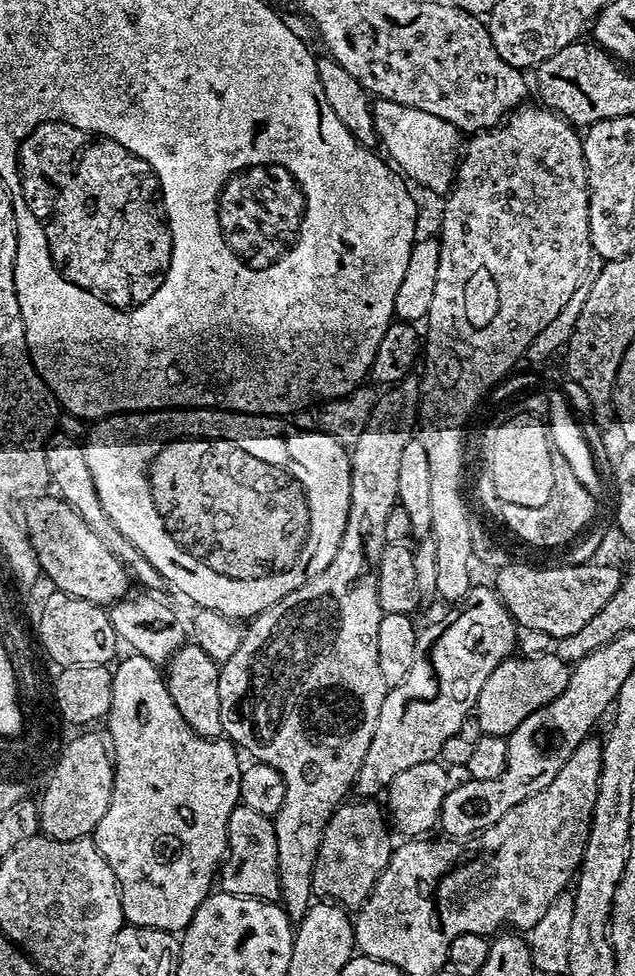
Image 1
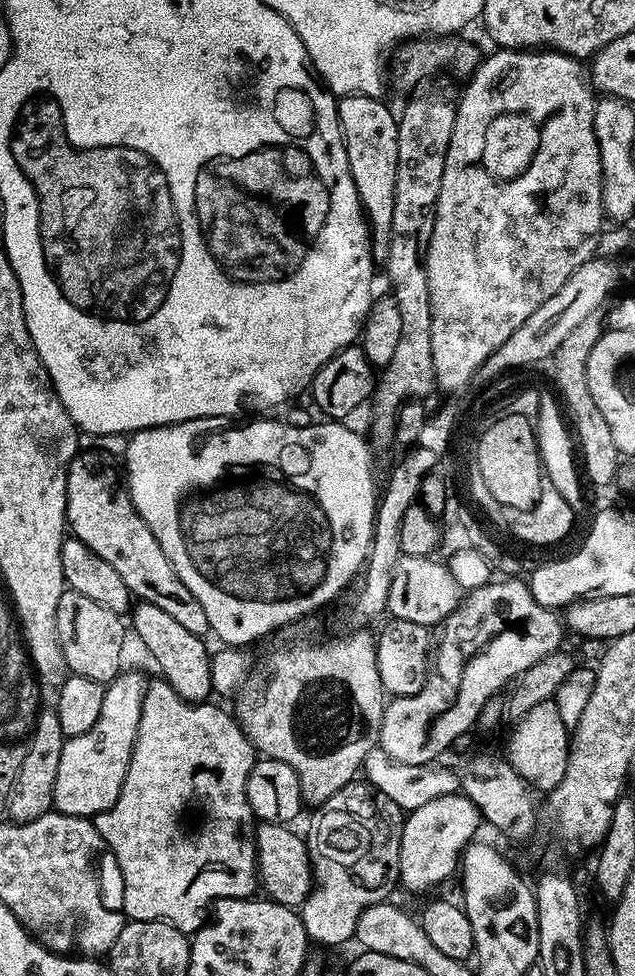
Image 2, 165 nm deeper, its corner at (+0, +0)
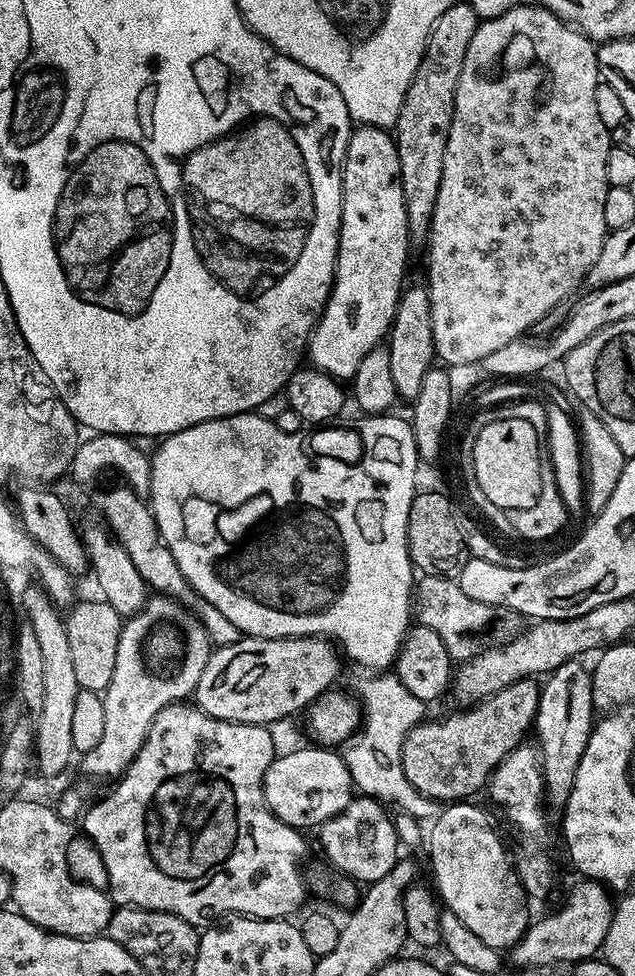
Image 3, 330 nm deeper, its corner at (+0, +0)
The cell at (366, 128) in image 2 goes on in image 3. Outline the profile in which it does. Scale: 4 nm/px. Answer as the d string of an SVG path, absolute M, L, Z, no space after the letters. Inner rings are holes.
M360 126L348 138L344 155L344 197L340 207L340 241L336 255L336 273L332 276L332 291L324 313L312 336L308 340L306 356L311 367L334 376L341 382L351 381L358 370L358 362L370 354L370 350L381 347L405 287L404 271L408 268L408 223L406 222L406 198L402 194L402 174L398 162L396 141L391 131Z

